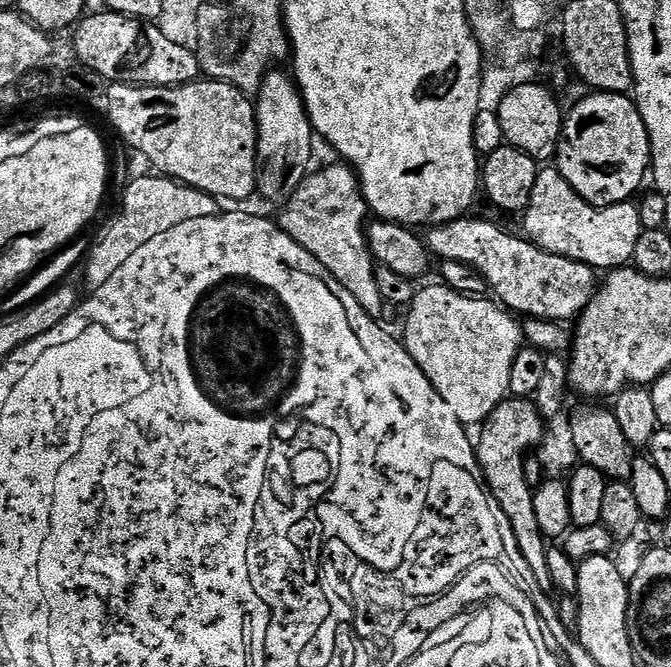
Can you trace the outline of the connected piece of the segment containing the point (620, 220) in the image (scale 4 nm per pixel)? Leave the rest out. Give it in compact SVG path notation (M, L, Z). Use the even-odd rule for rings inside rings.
M548 166L539 169L537 181L534 182L533 194L530 196L529 204L522 216L525 228L523 231L526 233L527 239L547 252L589 264L591 268L597 270L615 270L625 267L633 259L642 231L639 207L635 203L625 202L611 204L608 208L598 208L595 204L583 200L572 189L570 182L566 182L566 178L560 173L559 167L546 167Z

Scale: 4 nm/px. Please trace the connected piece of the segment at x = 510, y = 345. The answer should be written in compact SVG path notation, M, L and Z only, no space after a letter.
M474 296L474 312L406 312L404 324L404 336L402 335L402 343L407 348L408 353L414 358L414 362L418 362L420 369L426 374L426 378L434 386L436 393L448 403L450 408L458 414L458 418L466 426L483 425L491 416L493 410L502 401L509 399L510 396L510 370L514 370L514 358L519 354L522 347L522 324L513 313L499 303L493 302L488 298Z

